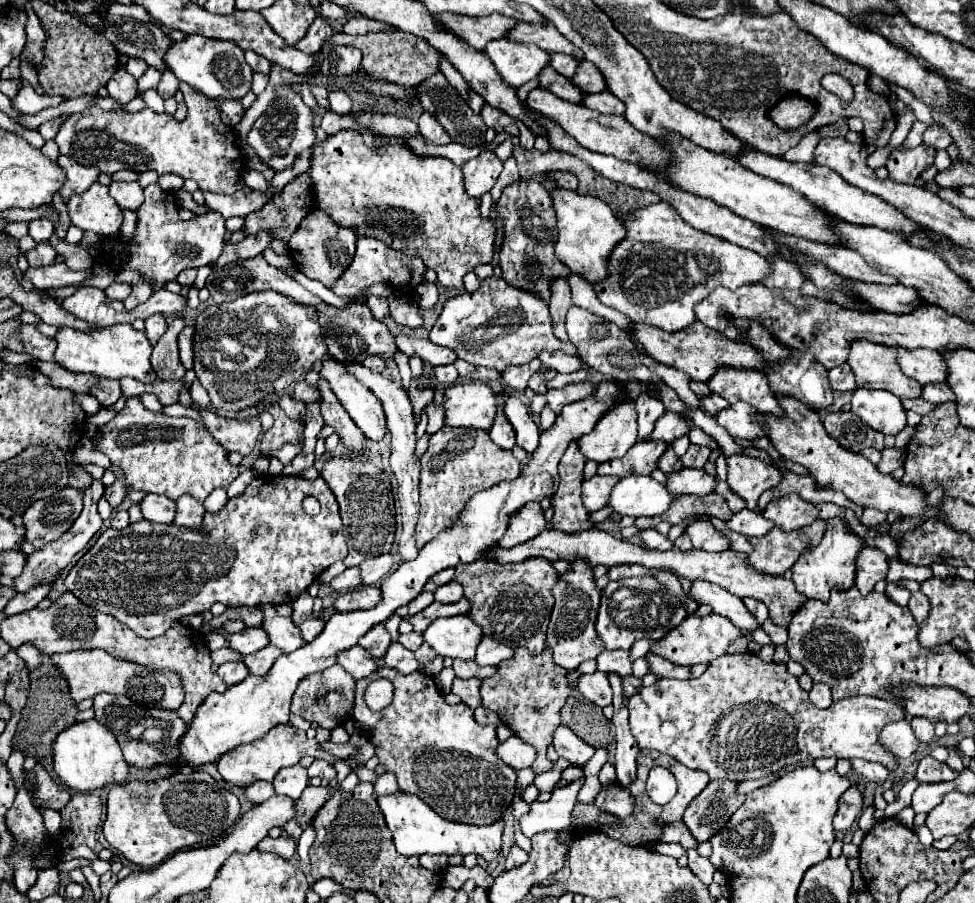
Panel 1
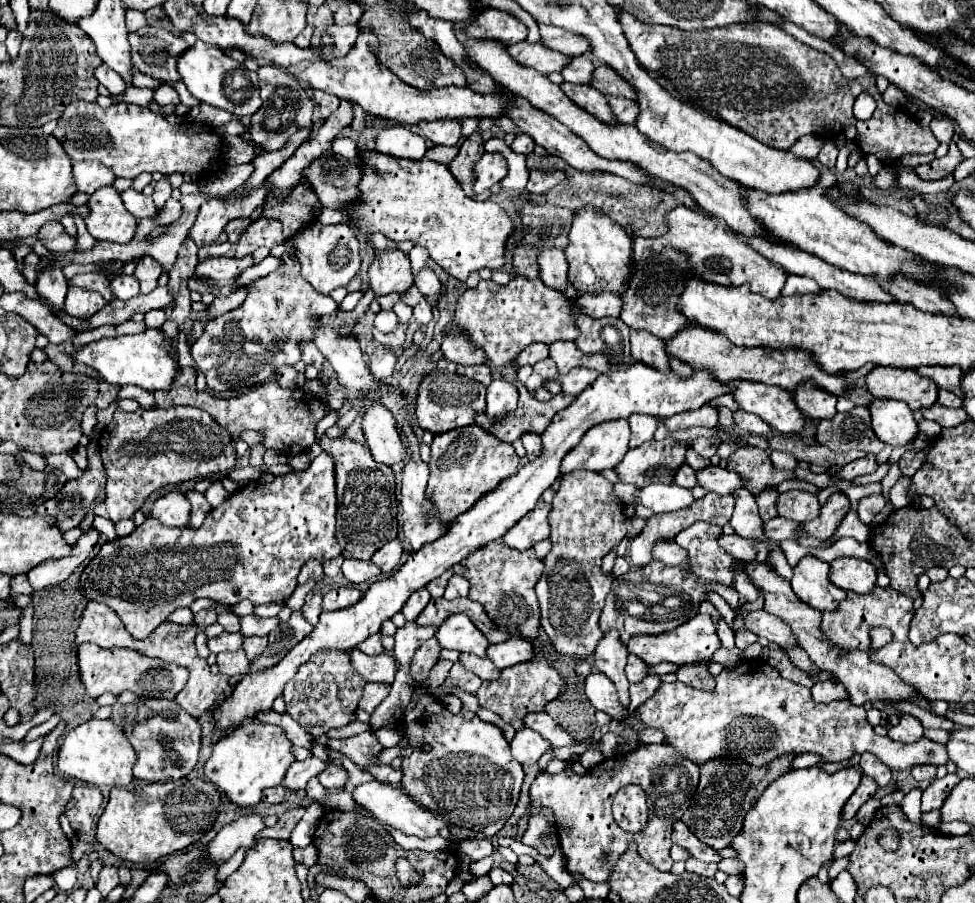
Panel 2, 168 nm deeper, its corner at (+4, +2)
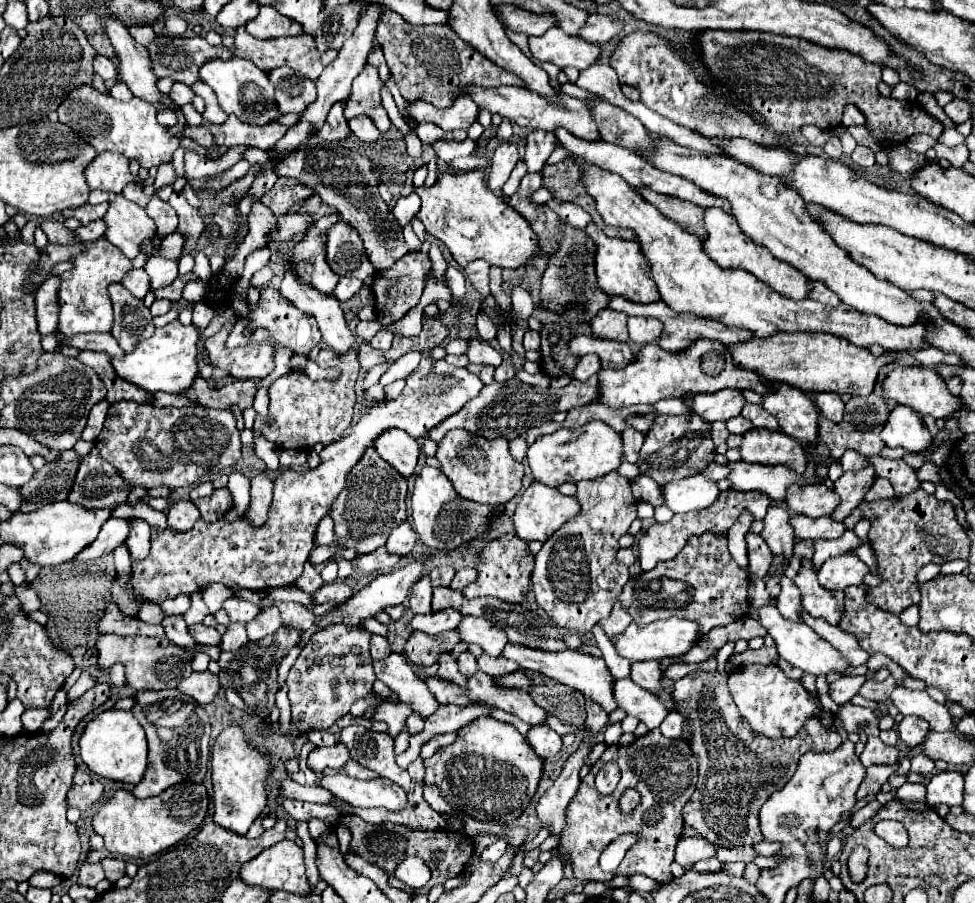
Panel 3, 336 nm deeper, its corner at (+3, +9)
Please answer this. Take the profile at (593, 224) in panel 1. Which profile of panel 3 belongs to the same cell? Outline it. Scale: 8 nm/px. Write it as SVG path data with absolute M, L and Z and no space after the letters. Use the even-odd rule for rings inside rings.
M588 224L586 228L588 236L596 242L596 276L598 276L598 286L608 294L608 296L622 296L630 302L640 302L640 304L650 304L658 302L660 294L656 290L654 280L650 280L648 274L648 264L646 258L642 256L638 242L626 242L618 238L608 238L596 224Z

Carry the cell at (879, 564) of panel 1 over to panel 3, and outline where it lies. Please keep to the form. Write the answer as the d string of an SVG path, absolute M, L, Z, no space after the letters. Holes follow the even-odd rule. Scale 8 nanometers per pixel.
M846 552L824 562L818 570L818 582L826 590L844 590L848 586L860 586L866 574L868 566L854 552Z

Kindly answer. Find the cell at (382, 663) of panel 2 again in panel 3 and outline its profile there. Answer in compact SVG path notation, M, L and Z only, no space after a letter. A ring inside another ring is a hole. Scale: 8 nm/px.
M390 654L386 660L374 662L374 672L376 678L382 680L400 698L402 704L410 706L422 718L428 718L438 710L440 702L426 688L426 684L422 684L422 680L416 676L406 656Z

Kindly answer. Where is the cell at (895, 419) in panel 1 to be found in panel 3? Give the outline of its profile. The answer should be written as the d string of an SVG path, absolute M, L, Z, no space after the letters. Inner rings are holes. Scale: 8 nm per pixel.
M896 406L890 412L890 420L882 430L882 440L890 448L904 448L914 454L928 450L934 442L922 416L906 406Z

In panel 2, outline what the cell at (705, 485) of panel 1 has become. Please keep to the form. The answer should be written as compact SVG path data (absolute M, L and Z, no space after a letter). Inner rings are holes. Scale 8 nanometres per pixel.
M719 465L713 467L705 467L705 469L699 469L697 473L697 483L707 489L707 491L713 491L717 495L727 495L727 493L733 493L735 489L741 489L741 477L733 471L727 471L727 469L721 469Z

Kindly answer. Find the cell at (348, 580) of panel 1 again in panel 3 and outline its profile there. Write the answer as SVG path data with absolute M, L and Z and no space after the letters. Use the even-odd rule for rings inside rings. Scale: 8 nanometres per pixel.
M384 546L370 552L370 554L362 554L358 556L356 560L352 560L352 566L360 572L366 572L366 574L374 574L374 572L388 572L392 570L398 562L402 560L402 556L398 554L390 554Z

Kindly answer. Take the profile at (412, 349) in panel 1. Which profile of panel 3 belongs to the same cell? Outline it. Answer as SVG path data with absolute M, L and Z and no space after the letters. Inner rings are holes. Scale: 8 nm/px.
M472 340L470 342L468 358L470 358L472 364L490 364L490 366L500 366L502 364L502 354L498 350L494 350L484 340Z

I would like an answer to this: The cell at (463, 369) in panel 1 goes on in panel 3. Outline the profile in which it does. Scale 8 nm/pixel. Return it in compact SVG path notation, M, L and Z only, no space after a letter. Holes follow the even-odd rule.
M468 364L468 370L472 374L476 374L484 384L490 384L494 380L492 378L492 374L494 374L494 368L492 366L474 366L474 364Z

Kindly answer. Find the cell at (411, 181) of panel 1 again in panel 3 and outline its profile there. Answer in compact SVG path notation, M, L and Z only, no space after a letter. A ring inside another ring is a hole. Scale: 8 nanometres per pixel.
M470 170L470 172L462 172L462 174L446 172L442 178L438 178L438 182L432 188L422 186L422 188L414 188L414 192L422 200L418 218L426 226L426 232L430 236L442 240L448 246L448 250L452 252L452 256L460 268L464 268L468 262L474 262L474 260L486 260L490 266L500 266L500 268L520 268L542 246L538 236L530 228L530 224L486 186L484 170Z

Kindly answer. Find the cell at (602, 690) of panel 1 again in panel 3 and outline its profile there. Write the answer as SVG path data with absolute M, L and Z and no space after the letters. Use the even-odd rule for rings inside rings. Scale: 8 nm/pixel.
M630 678L614 682L614 698L618 706L628 712L628 716L640 718L648 730L658 728L670 712L670 708L656 694L638 688L638 684L634 684Z

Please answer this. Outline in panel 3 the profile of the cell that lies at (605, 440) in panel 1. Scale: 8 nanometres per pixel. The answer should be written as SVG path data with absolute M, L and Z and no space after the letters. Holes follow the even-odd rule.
M588 422L580 430L560 428L554 434L540 436L528 448L526 457L538 482L558 488L564 482L594 480L616 470L622 460L622 436L604 422Z

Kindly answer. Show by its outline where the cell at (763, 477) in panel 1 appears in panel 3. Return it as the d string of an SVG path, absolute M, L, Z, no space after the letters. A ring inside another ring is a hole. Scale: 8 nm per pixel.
M752 428L742 436L742 460L750 464L786 464L796 472L804 472L808 458L804 448L784 432L770 432L766 428Z

